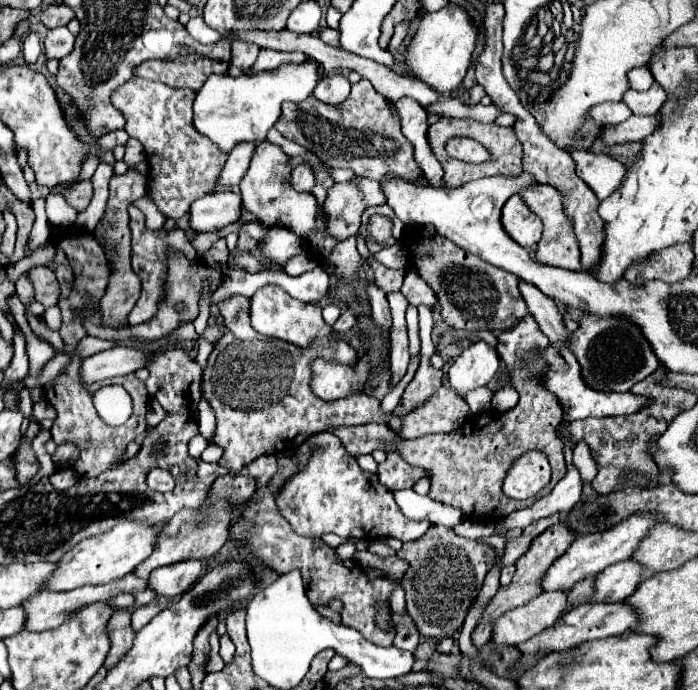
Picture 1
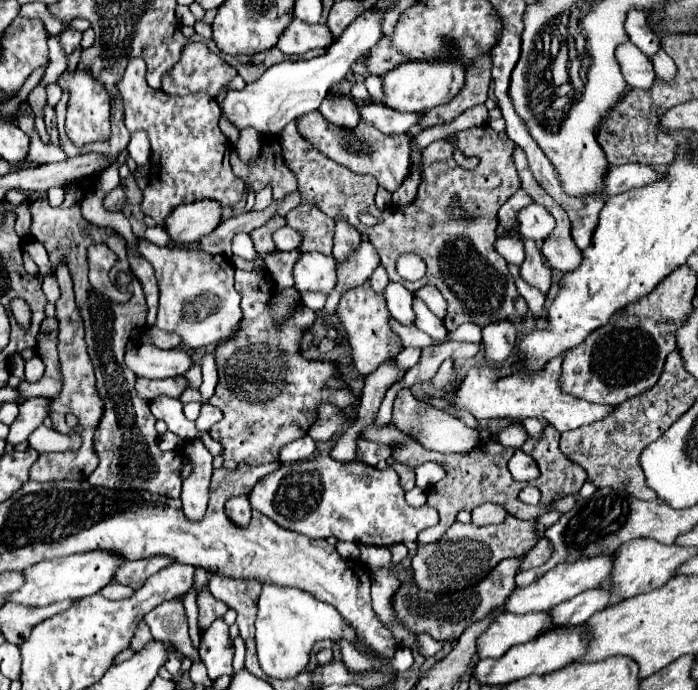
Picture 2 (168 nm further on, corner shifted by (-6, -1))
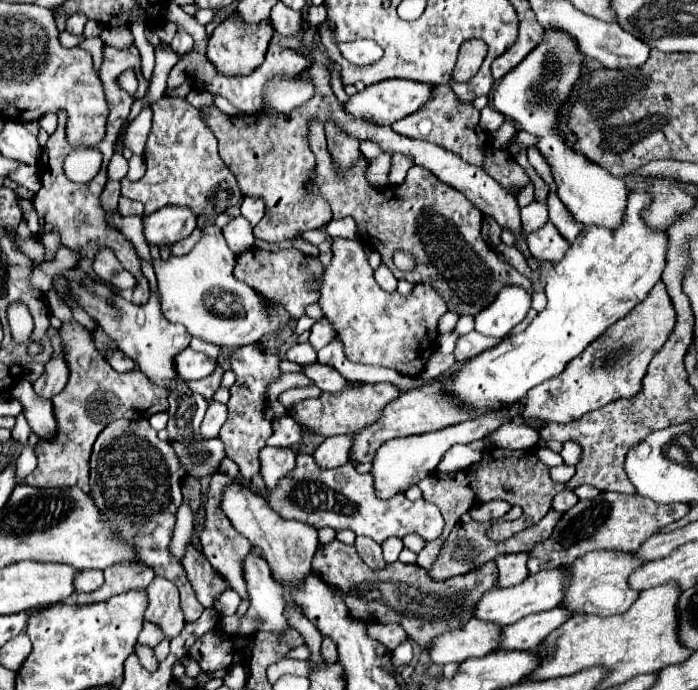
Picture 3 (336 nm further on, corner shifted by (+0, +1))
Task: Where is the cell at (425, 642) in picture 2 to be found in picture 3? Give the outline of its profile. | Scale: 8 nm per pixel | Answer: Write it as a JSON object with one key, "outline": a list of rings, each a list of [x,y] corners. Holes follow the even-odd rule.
{"outline":[[[368,624],[368,634],[370,634],[370,638],[382,642],[388,650],[394,650],[396,646],[400,646],[402,642],[408,640],[408,634],[398,624],[390,624],[390,626]]]}

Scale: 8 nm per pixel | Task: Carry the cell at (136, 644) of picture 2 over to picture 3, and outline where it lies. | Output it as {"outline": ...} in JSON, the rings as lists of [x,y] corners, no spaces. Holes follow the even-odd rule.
{"outline":[[[144,622],[144,628],[142,628],[140,636],[138,636],[138,644],[154,648],[154,646],[160,644],[162,640],[164,640],[162,630],[158,630],[158,626],[154,626],[154,624],[150,624],[150,622]]]}

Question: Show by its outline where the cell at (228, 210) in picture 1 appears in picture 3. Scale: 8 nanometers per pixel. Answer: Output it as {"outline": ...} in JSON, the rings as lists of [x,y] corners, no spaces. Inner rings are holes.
{"outline":[[[164,206],[162,210],[144,216],[144,234],[150,244],[172,246],[190,236],[196,228],[196,220],[198,216],[186,206]]]}

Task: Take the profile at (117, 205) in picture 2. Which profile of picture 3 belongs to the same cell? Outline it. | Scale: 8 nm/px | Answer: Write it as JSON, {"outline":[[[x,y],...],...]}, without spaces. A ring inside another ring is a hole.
{"outline":[[[120,198],[120,204],[118,204],[118,212],[122,216],[132,216],[132,214],[142,214],[144,206],[142,202],[136,202],[136,200],[130,200],[130,198]]]}

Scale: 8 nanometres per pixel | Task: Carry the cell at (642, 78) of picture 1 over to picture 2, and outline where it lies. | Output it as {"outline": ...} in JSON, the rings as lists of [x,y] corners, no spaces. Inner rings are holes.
{"outline":[[[630,40],[620,44],[620,48],[616,48],[616,60],[618,60],[622,76],[630,88],[648,90],[652,86],[652,82],[656,78],[652,60],[648,56],[644,56],[644,52],[640,52],[640,48],[636,48]]]}

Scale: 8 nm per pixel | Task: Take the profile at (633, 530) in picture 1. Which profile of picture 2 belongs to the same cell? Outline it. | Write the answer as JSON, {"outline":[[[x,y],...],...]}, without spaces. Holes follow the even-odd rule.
{"outline":[[[612,554],[608,556],[594,556],[594,558],[584,558],[584,560],[576,560],[576,562],[564,562],[554,566],[552,570],[548,570],[540,580],[532,582],[530,586],[516,586],[514,592],[508,596],[504,610],[512,612],[512,614],[528,614],[528,612],[546,612],[552,606],[566,602],[586,590],[598,588],[608,572],[612,568]]]}

